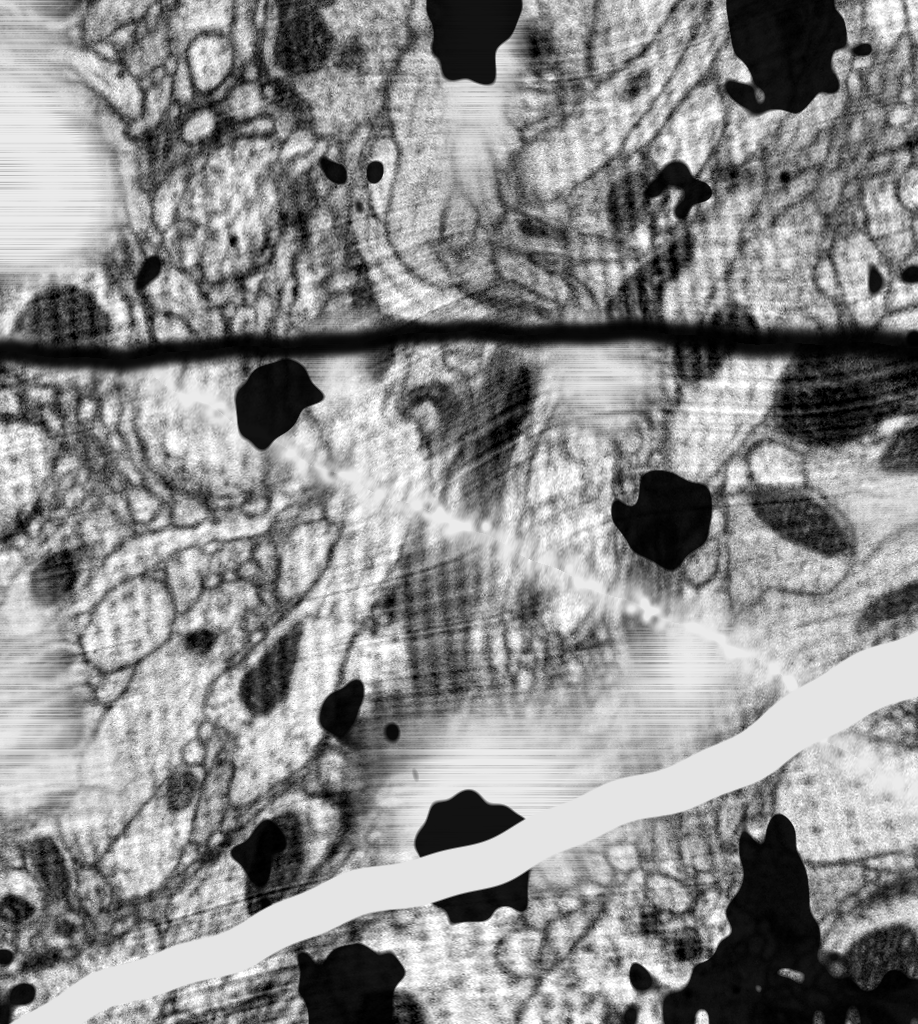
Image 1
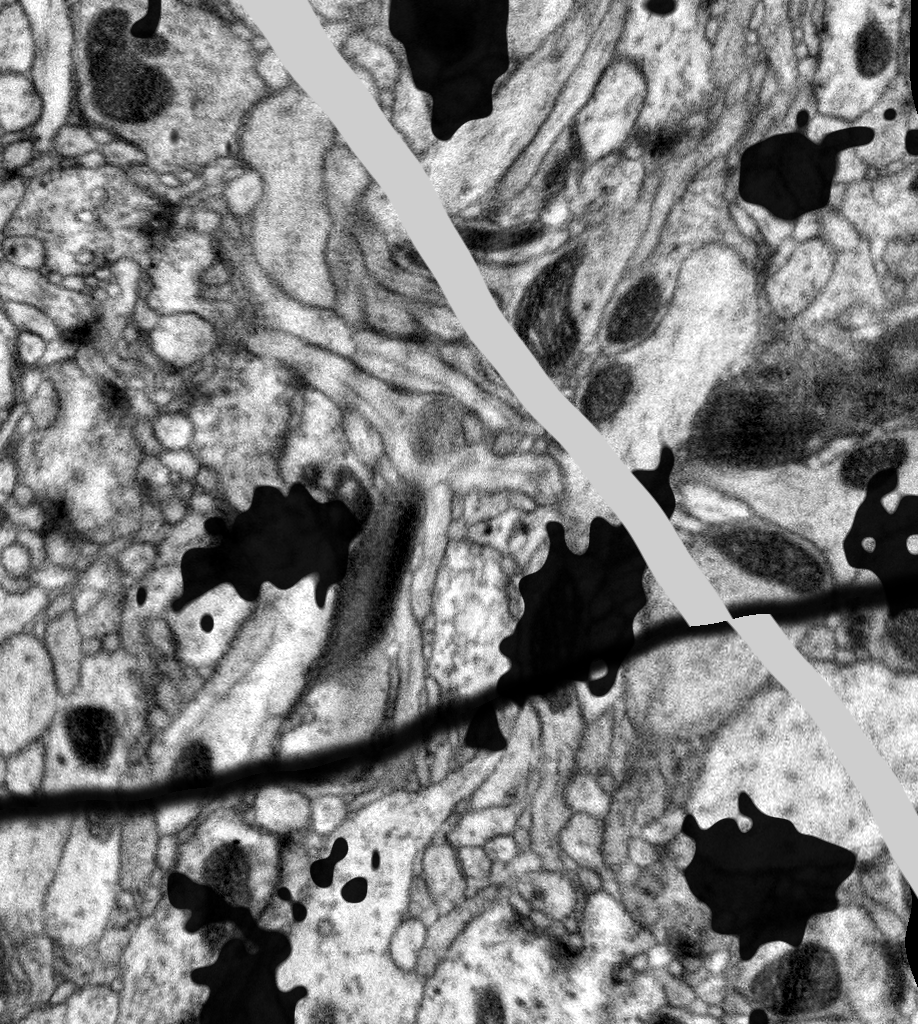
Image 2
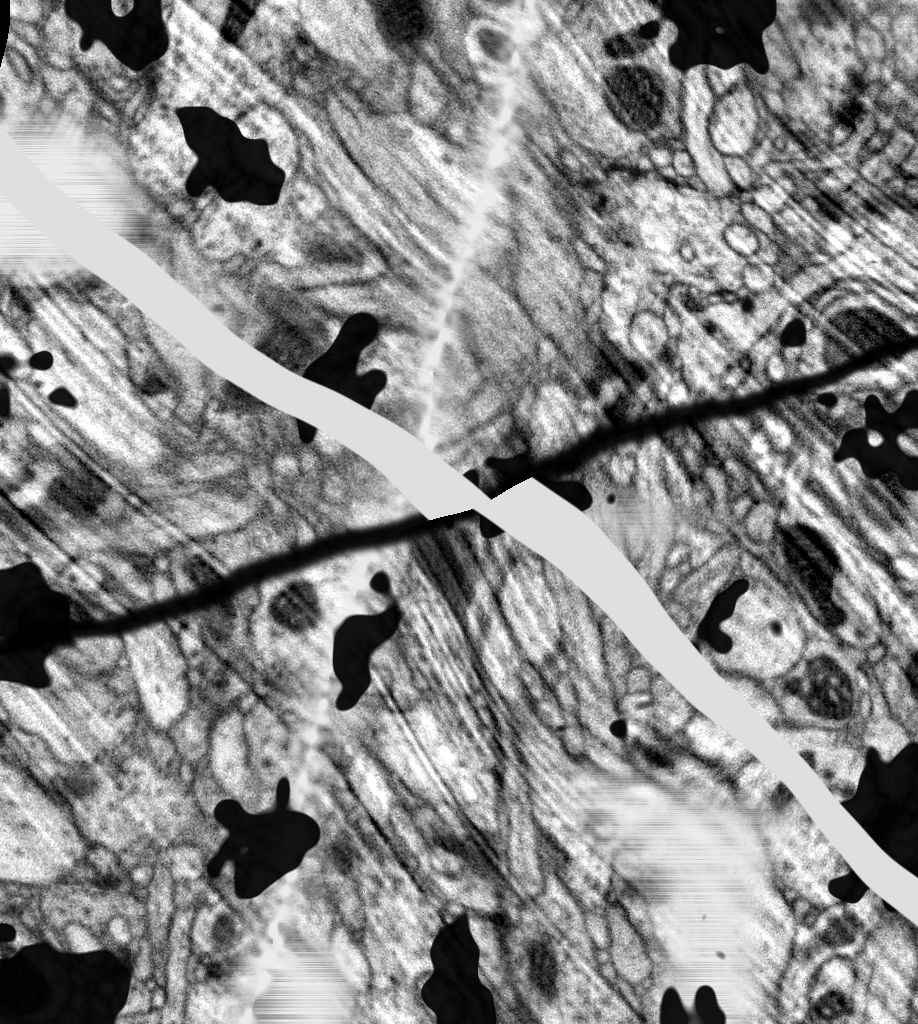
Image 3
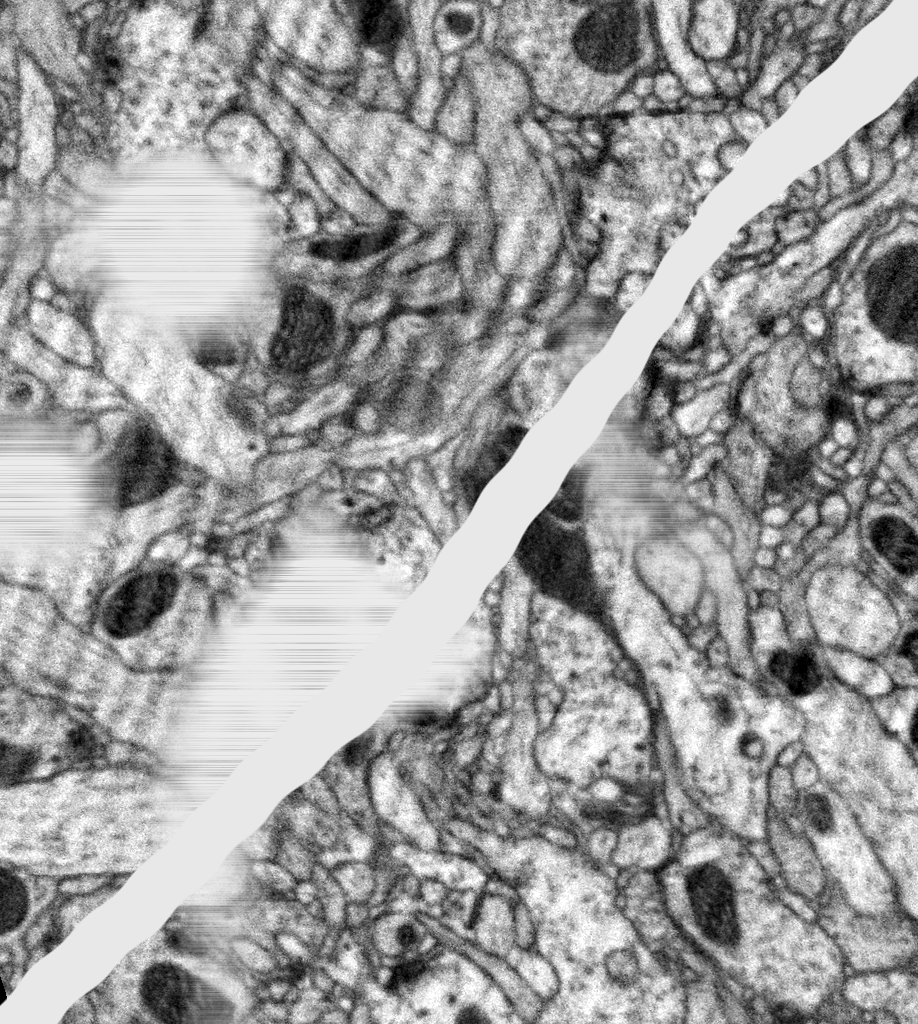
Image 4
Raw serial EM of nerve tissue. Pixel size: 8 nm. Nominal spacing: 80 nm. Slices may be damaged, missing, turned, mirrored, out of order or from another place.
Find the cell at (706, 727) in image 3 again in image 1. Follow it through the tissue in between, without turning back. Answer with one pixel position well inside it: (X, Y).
(109, 688)

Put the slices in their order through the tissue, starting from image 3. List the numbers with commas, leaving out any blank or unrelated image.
3, 4, 2, 1

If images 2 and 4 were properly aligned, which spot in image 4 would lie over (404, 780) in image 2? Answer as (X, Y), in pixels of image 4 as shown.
(523, 823)

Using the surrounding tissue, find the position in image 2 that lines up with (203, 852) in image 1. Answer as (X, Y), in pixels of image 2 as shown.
(143, 899)

